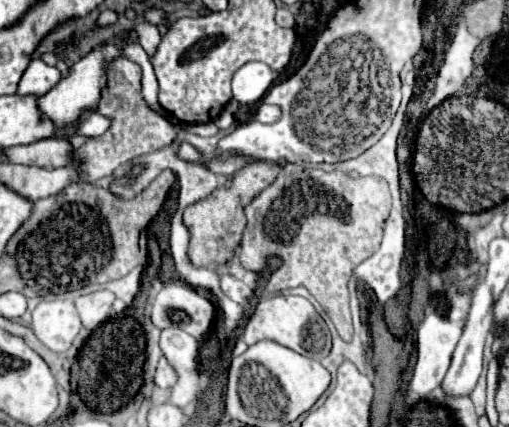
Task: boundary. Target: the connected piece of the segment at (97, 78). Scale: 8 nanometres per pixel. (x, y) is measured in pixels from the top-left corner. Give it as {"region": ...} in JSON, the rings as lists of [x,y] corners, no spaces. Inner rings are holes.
{"region":[[[105,43],[99,49],[93,49],[89,55],[85,55],[79,63],[75,63],[69,73],[59,81],[59,85],[55,89],[51,89],[49,93],[41,95],[41,111],[55,123],[55,127],[65,129],[69,125],[73,125],[79,115],[83,111],[91,111],[97,107],[97,97],[101,97],[101,85],[105,85],[105,65],[107,61],[111,61],[113,57],[123,55],[113,43]]]}

